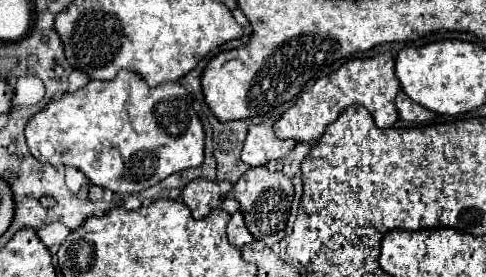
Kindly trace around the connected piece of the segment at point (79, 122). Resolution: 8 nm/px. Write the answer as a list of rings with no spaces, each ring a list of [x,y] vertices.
[[[122,69],[110,81],[90,81],[86,87],[74,93],[64,93],[60,99],[48,103],[28,121],[26,141],[30,153],[38,161],[76,167],[94,185],[122,195],[140,193],[168,175],[188,167],[200,167],[204,161],[204,127],[192,109],[190,93],[176,81],[148,87],[148,83],[130,69]]]

